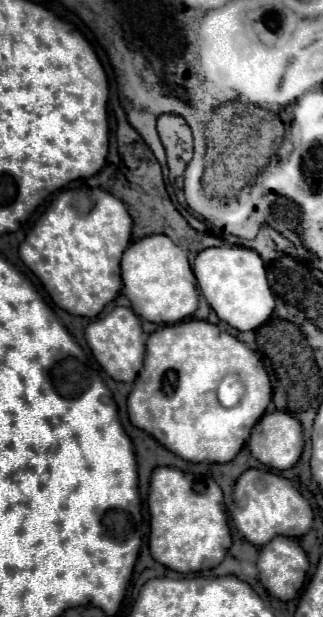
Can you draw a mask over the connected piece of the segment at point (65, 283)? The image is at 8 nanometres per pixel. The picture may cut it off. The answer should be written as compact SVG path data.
M68 188L56 194L50 208L40 216L42 224L38 220L28 233L20 246L20 258L22 262L40 278L46 292L50 294L52 302L60 306L62 310L74 314L74 316L86 316L96 318L98 312L112 302L120 288L122 288L122 276L120 276L120 260L124 250L130 244L130 230L132 230L132 218L126 210L126 206L114 198L112 194L100 190L100 188Z

